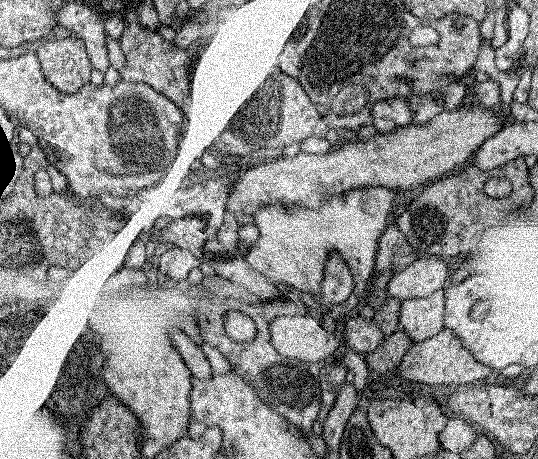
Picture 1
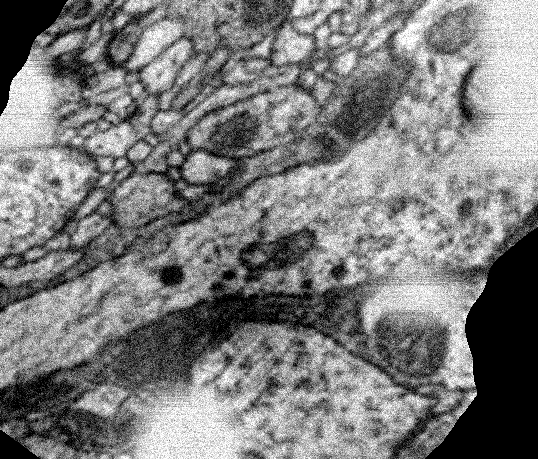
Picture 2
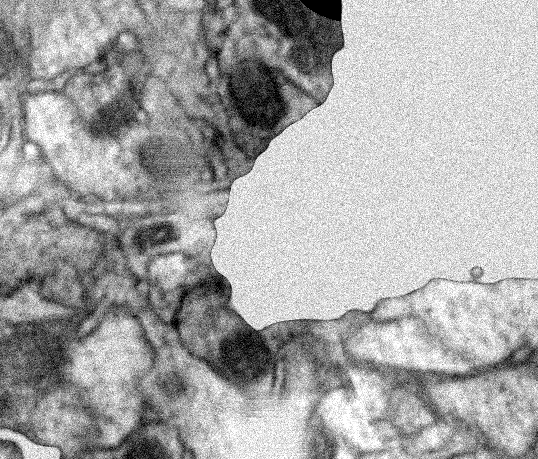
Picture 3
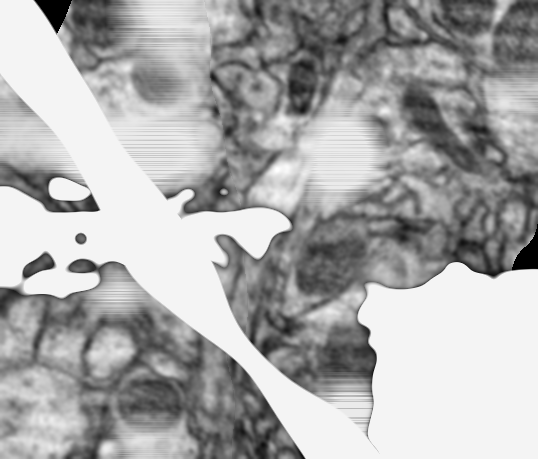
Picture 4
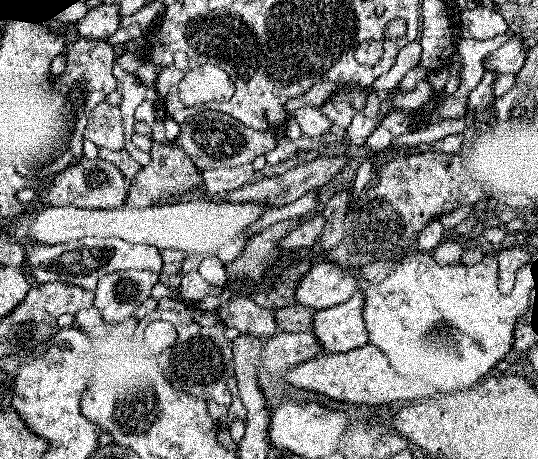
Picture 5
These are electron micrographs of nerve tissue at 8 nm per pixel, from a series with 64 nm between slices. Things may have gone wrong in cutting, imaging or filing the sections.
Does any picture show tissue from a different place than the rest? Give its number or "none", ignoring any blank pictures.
2

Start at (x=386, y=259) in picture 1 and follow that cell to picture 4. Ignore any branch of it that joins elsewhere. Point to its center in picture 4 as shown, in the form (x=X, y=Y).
(x=166, y=366)

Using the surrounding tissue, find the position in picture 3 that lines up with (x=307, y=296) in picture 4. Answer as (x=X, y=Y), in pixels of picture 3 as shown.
(x=290, y=99)

